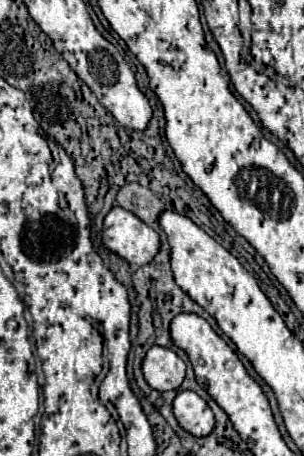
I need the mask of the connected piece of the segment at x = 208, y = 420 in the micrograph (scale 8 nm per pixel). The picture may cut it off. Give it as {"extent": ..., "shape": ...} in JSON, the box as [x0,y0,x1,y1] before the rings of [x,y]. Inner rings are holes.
{"extent":[174,391,214,437],"shape":[[[178,391],[174,399],[174,417],[180,427],[194,437],[206,437],[214,429],[214,413],[194,391]]]}

